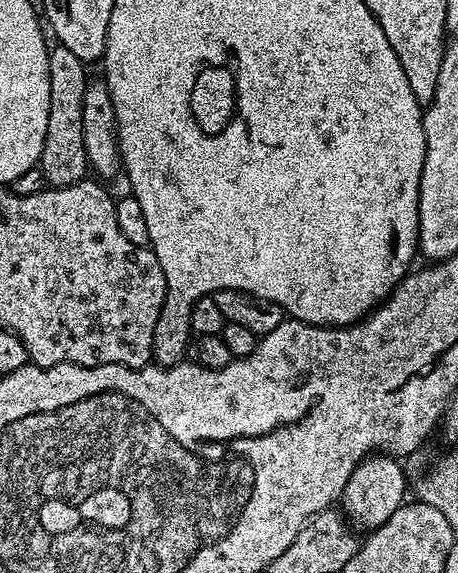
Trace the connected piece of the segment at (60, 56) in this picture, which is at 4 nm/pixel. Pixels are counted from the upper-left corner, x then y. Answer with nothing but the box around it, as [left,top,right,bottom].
[38,46,89,188]

